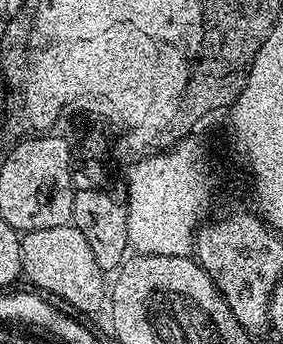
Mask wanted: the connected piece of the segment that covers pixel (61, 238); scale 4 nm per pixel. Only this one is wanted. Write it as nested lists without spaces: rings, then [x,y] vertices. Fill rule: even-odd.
[[[65,223],[56,229],[27,231],[20,240],[19,255],[22,258],[22,275],[31,283],[29,284],[31,288],[55,300],[63,299],[64,302],[71,303],[78,311],[90,311],[101,299],[103,302],[104,272],[96,265],[96,257],[92,257],[92,249],[84,241],[84,235],[80,233],[80,229],[76,229],[70,223]]]

